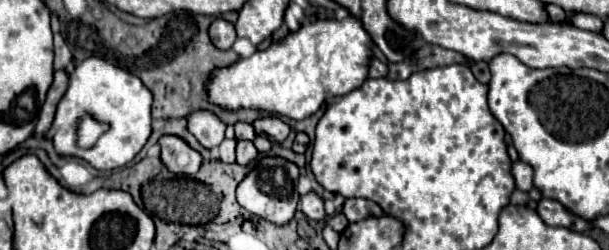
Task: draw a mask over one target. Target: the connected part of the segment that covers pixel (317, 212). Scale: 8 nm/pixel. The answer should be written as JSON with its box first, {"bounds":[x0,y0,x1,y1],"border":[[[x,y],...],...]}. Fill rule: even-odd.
{"bounds":[301,192,325,220],"border":[[[309,192],[301,198],[301,210],[307,214],[307,218],[311,220],[323,220],[325,218],[325,210],[323,210],[323,200],[315,194]]]}

